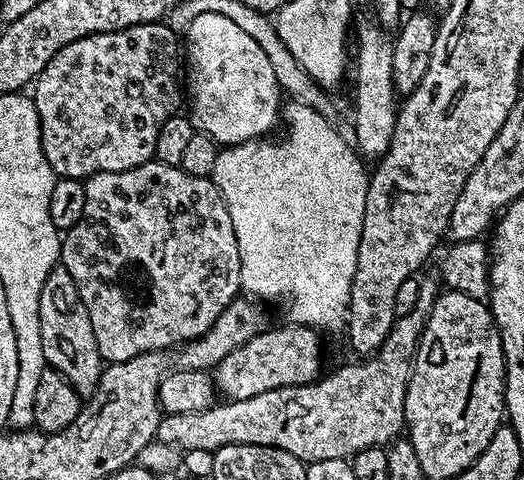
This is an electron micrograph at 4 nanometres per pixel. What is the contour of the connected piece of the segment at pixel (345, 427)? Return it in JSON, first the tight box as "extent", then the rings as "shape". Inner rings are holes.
{"extent":[157,277,440,464],"shape":[[[423,277],[418,287],[420,296],[416,300],[416,308],[412,308],[408,316],[395,317],[390,335],[375,354],[354,360],[358,362],[342,366],[331,374],[323,373],[305,386],[276,388],[272,392],[260,392],[260,396],[248,396],[248,400],[222,400],[204,412],[165,415],[158,424],[157,441],[171,443],[182,452],[196,448],[216,451],[232,444],[275,446],[307,464],[320,460],[349,459],[369,446],[385,447],[403,433],[406,425],[406,389],[410,383],[410,370],[414,367],[414,353],[418,351],[418,341],[422,339],[426,321],[440,293],[437,277]]]}

